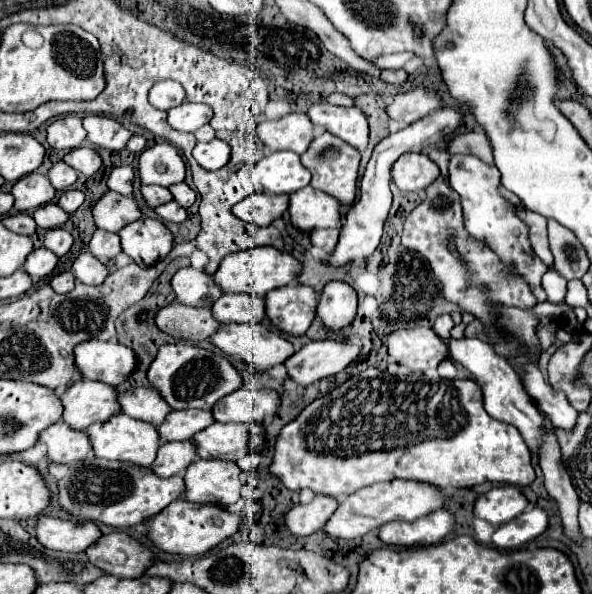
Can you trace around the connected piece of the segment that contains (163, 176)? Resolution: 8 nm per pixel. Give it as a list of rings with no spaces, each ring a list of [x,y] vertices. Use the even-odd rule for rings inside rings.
[[[159,143],[139,155],[139,177],[143,185],[171,187],[185,179],[185,163],[173,145]]]

